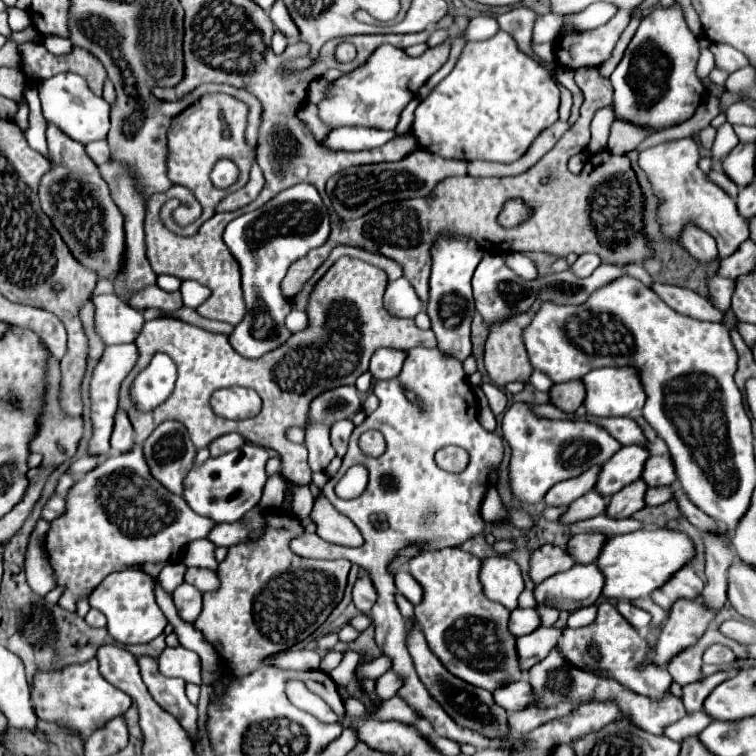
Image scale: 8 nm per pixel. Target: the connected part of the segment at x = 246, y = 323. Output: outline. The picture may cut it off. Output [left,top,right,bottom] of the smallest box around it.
[224,183,328,359]

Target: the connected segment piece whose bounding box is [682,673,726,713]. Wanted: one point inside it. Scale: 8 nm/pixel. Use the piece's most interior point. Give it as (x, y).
(694, 696)

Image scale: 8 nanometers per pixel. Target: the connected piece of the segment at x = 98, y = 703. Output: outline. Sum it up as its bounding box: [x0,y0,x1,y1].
[32,659,132,737]

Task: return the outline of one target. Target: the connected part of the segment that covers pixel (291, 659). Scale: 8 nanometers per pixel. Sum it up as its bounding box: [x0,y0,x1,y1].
[272,649,320,671]

